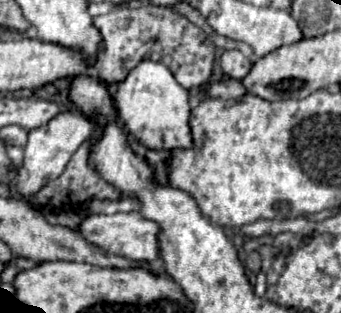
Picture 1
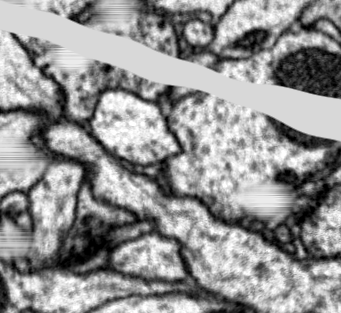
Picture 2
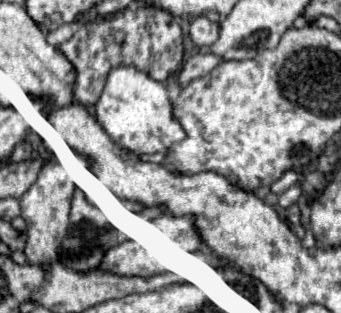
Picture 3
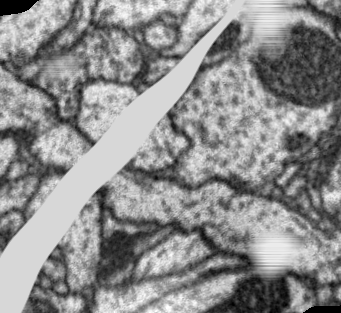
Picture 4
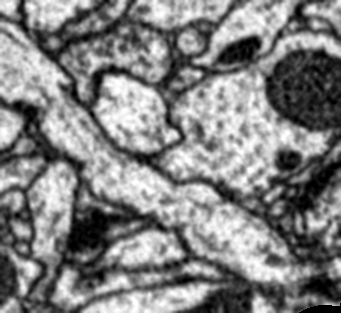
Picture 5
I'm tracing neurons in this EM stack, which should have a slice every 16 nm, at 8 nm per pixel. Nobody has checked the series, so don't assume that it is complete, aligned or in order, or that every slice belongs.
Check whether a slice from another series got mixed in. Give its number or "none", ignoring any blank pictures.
none

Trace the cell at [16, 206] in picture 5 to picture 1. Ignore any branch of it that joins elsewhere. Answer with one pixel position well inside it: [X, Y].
[12, 136]

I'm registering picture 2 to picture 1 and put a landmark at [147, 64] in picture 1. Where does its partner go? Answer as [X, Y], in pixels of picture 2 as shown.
[108, 95]

